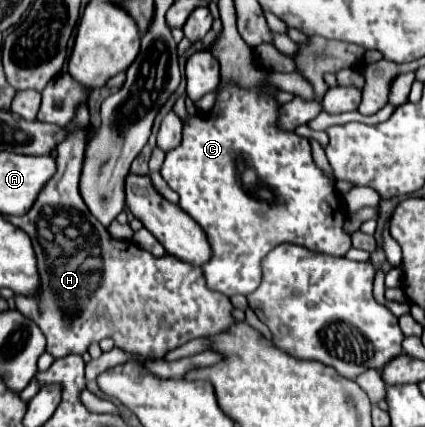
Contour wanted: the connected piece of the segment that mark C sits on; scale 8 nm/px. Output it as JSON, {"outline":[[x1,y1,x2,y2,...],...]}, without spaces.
{"outline":[[224,87,218,93,216,105,212,107,212,111,208,115,188,115,184,121,184,131,182,131,182,141,178,147,170,149,166,153,164,165,162,165,162,177,164,181,170,185,172,191,176,191,180,195,180,207,204,229,204,233,210,239,212,245,212,259,210,263,206,263,204,269,204,277,208,281,208,287,214,291,220,291,228,297,232,295,250,295,254,293,254,289,258,289,260,279,262,279,262,259,268,255,268,251,272,251,276,245,280,243,298,243,304,245,308,249,316,249,318,253,326,253,326,255,334,255,334,257,342,257,346,255,346,251,352,247,350,245,350,235,344,231,344,223,348,219,348,211,346,205,340,197,340,193,336,191,332,179,314,163,312,153,310,153,310,143,306,137,298,137,296,133,290,131,280,131,276,127,276,107,280,107,272,97,260,97,258,95,258,87,252,89,240,89,240,87]]}

